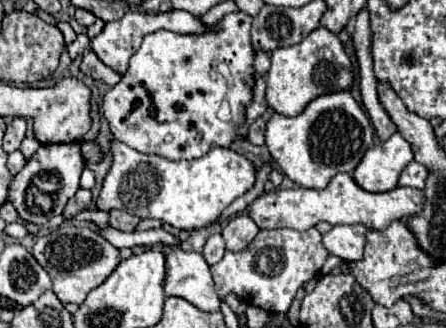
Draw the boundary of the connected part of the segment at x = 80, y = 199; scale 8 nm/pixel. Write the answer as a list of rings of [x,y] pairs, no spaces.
[[[80,188],[80,190],[76,192],[76,196],[68,200],[68,204],[66,204],[66,208],[64,208],[62,216],[64,216],[66,220],[72,220],[72,218],[74,218],[78,212],[82,212],[84,208],[88,208],[90,200],[92,200],[92,194],[90,194],[90,190],[84,190],[84,188]]]

